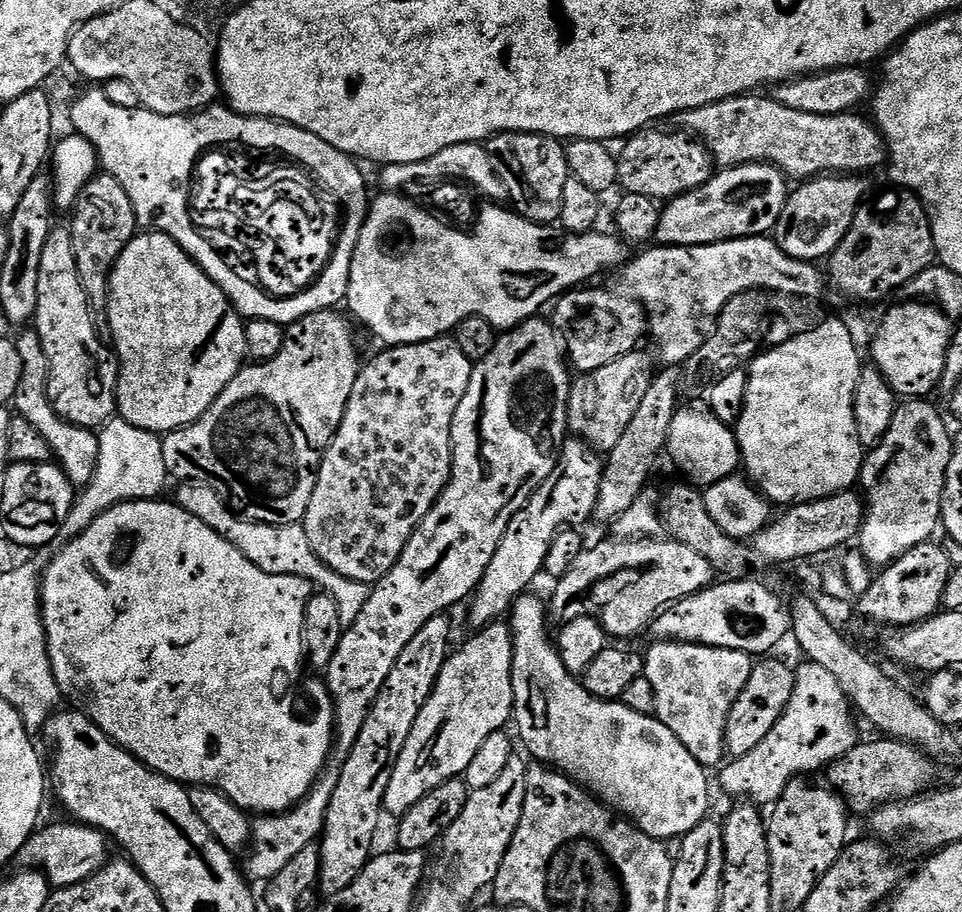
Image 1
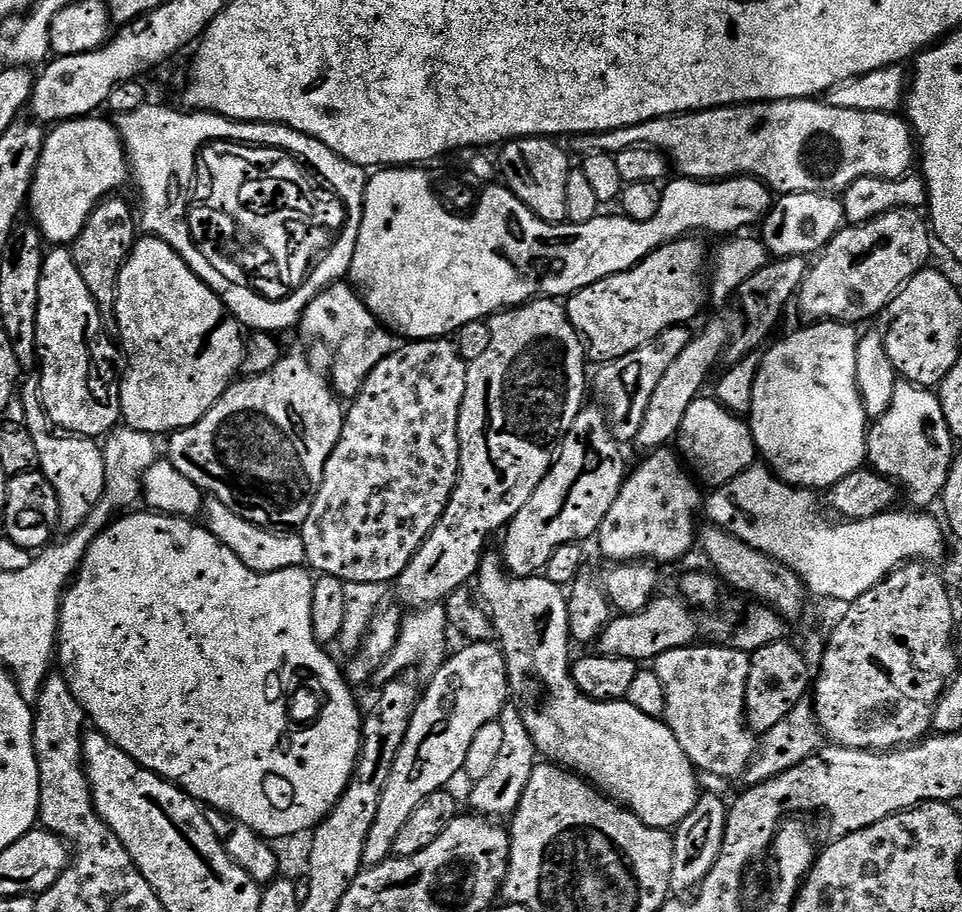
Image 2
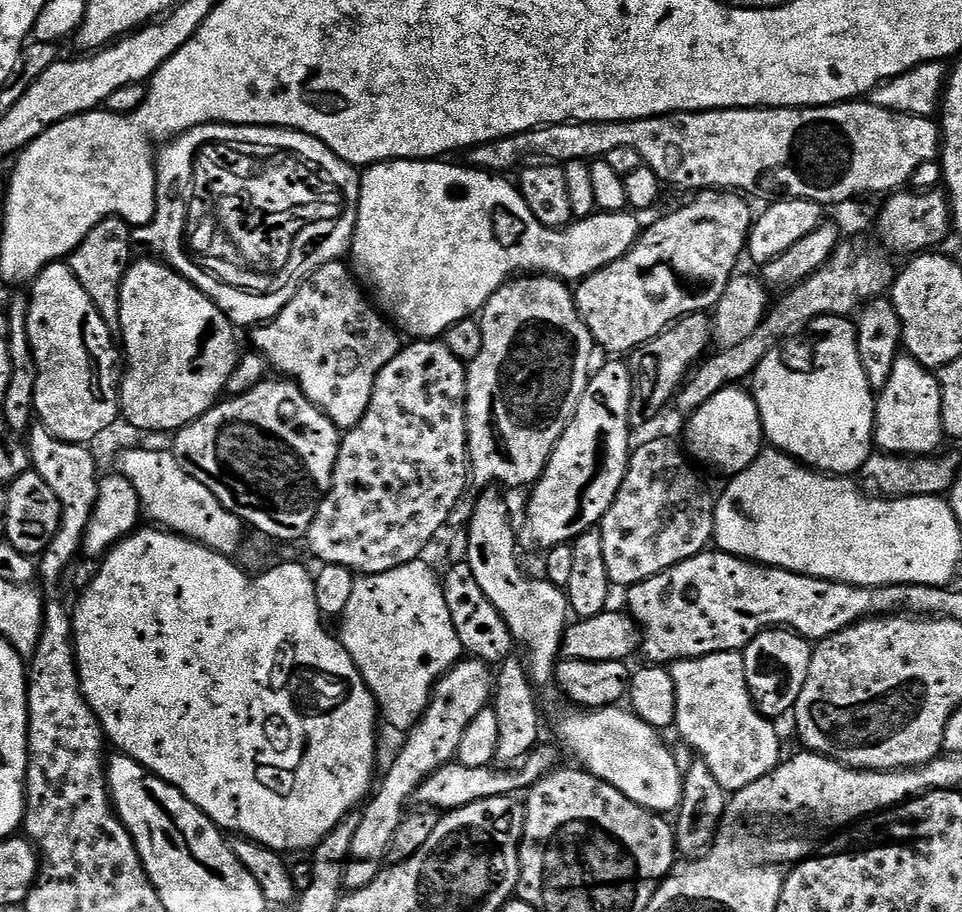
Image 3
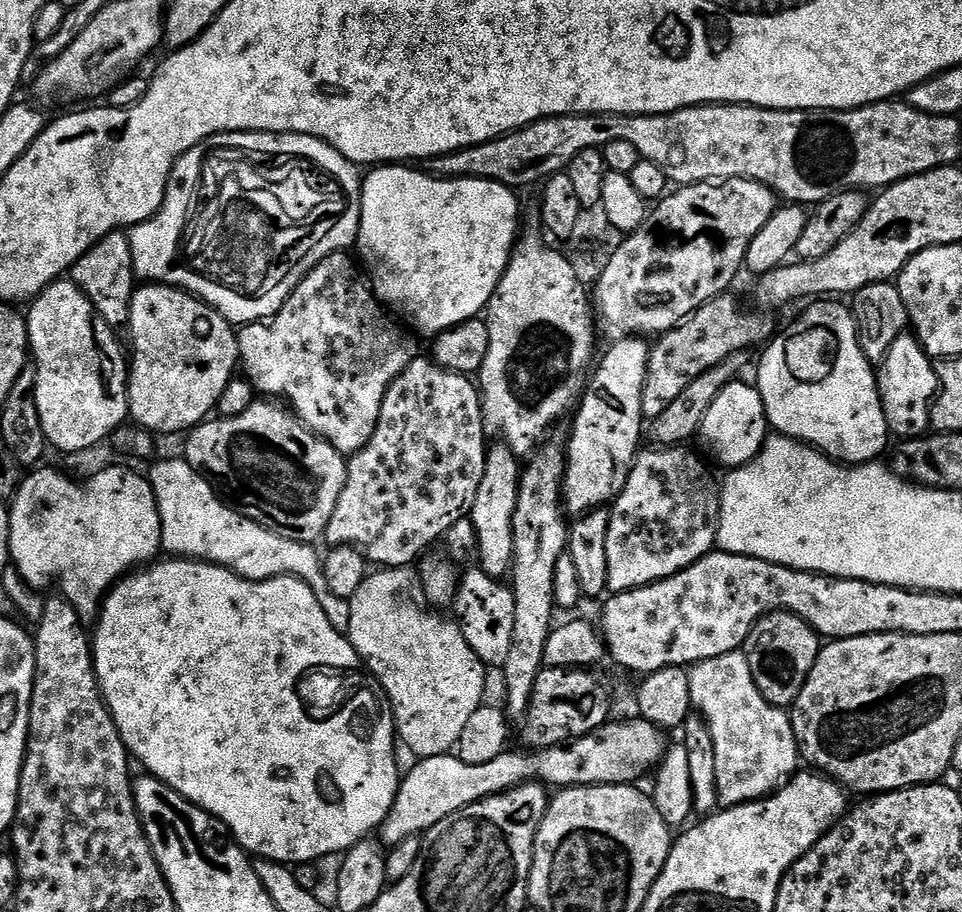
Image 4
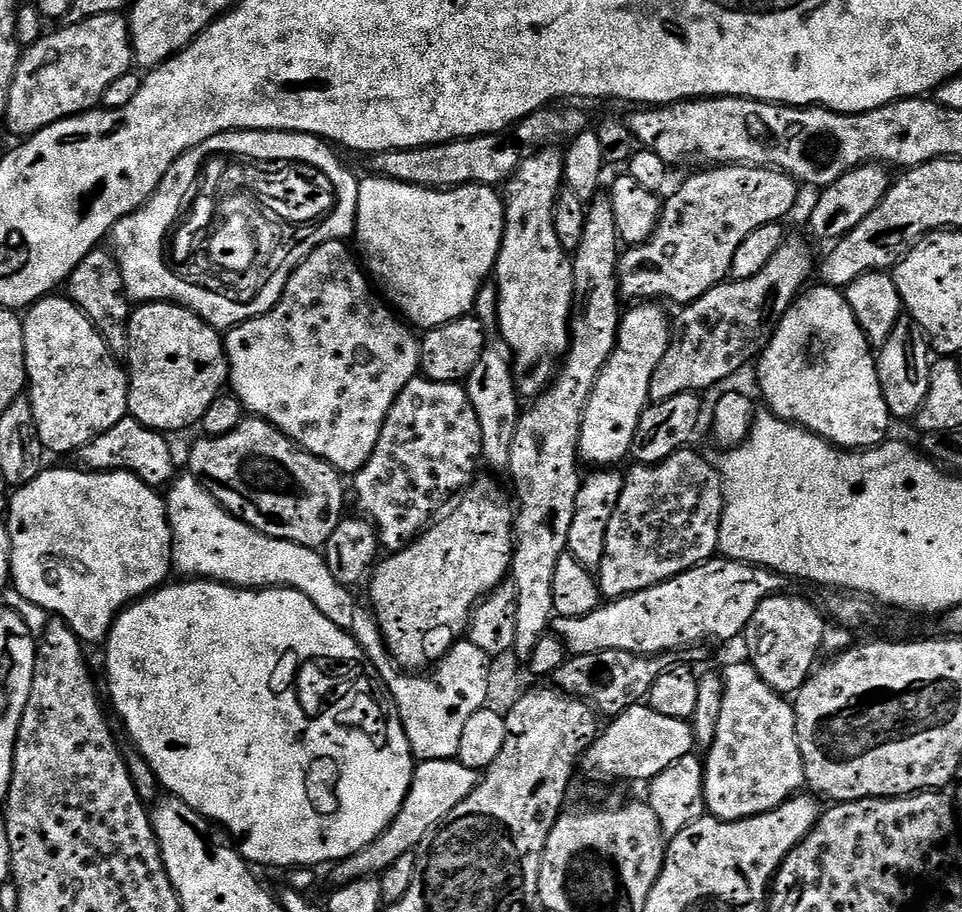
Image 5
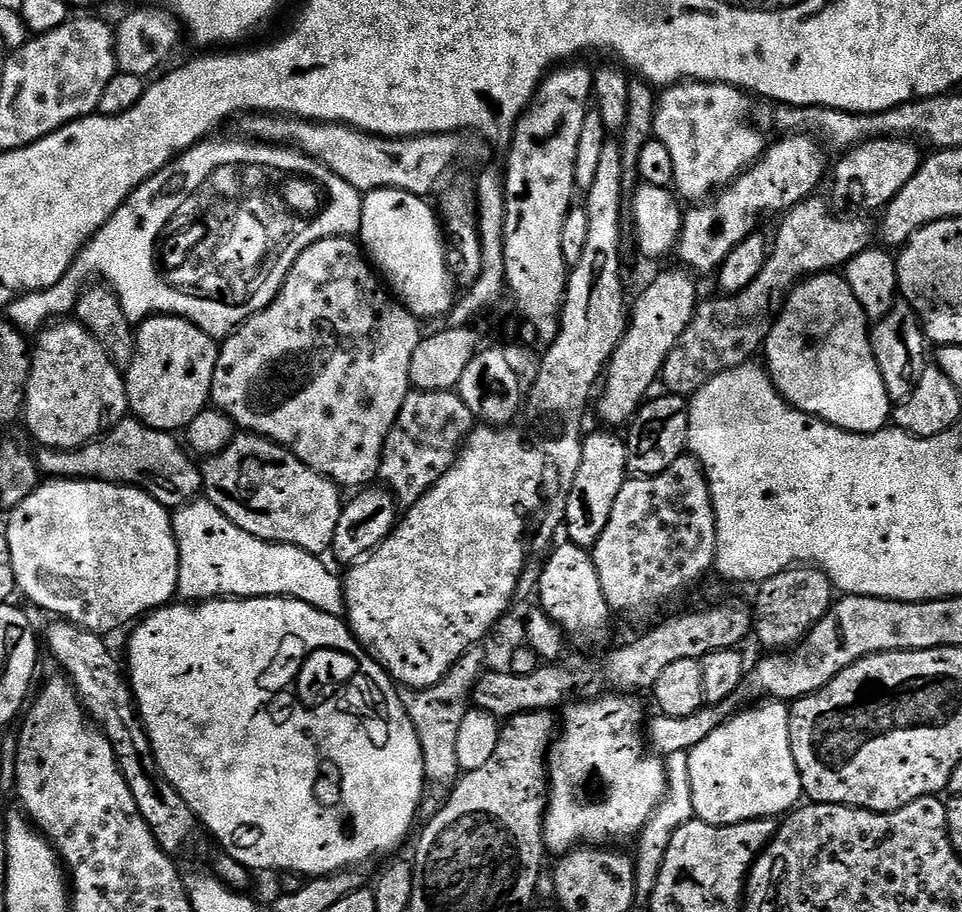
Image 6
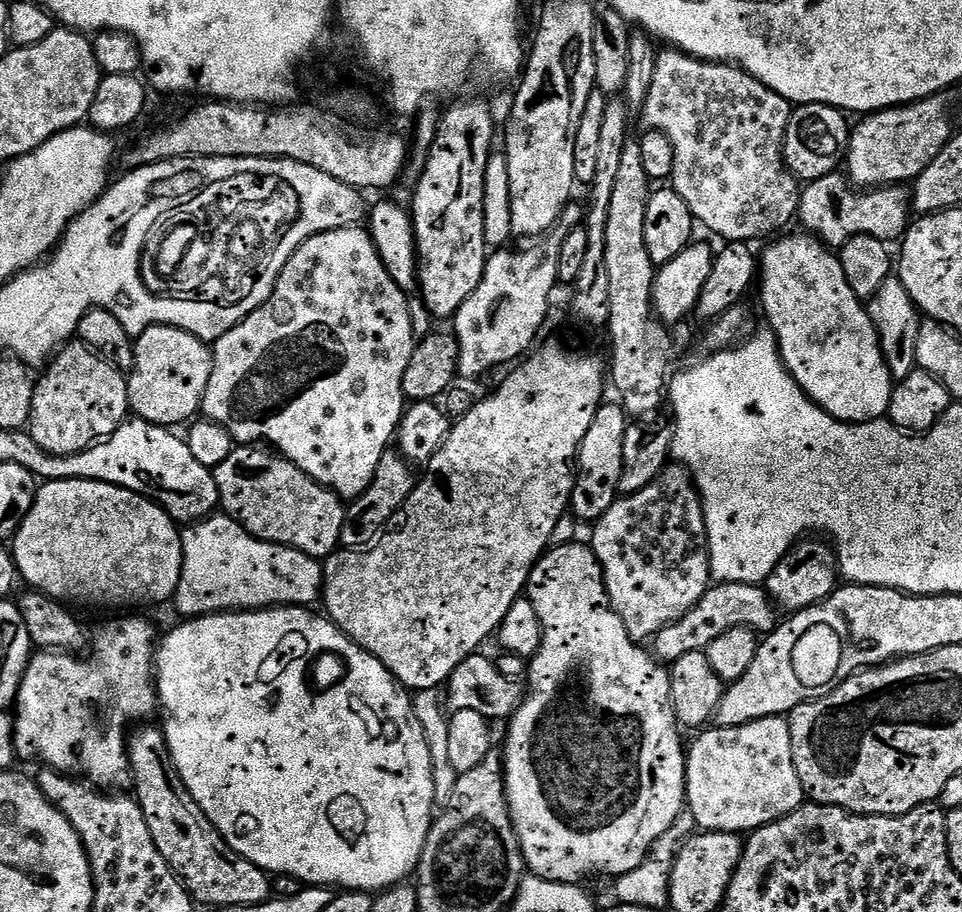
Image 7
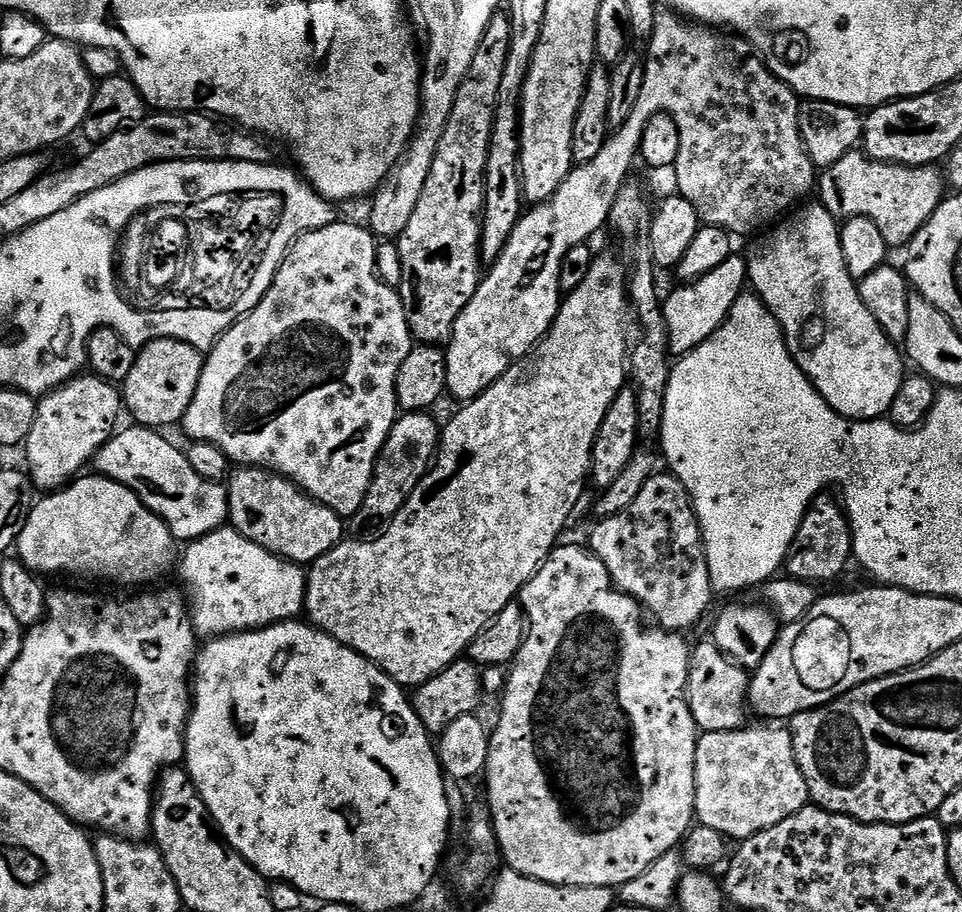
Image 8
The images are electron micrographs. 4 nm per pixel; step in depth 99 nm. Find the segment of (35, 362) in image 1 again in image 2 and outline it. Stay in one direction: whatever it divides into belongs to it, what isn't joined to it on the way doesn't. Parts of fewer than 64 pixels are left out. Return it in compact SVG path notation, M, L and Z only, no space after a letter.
M32 377L23 381L18 392L18 404L24 407L22 422L30 430L34 438L34 447L38 450L39 472L43 474L54 486L54 494L58 498L58 521L65 533L77 532L94 514L94 506L102 498L106 490L106 462L104 461L103 447L91 436L74 436L57 430L52 421L48 419L44 404L40 400L40 377Z

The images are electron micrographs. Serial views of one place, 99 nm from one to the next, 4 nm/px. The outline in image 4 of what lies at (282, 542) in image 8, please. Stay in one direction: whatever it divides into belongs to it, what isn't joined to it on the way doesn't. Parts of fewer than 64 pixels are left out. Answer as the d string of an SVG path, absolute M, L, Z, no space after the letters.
M253 402L237 416L220 416L205 419L187 433L183 441L183 459L195 472L206 478L217 496L242 513L246 518L290 538L294 542L315 545L324 535L334 506L340 504L340 494L348 473L345 453L308 429L299 416L276 402Z

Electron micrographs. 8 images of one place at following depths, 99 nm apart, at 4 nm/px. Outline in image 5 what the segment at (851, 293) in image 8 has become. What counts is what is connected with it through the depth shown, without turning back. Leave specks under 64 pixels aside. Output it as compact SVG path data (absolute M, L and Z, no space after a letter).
M809 287L796 297L780 319L776 333L760 353L755 365L760 392L768 403L765 405L775 416L807 428L838 448L874 448L884 443L884 431L888 428L890 417L878 382L873 345L869 344L862 326L858 326L858 318L854 318L854 310L850 310L847 295L838 288L815 287Z

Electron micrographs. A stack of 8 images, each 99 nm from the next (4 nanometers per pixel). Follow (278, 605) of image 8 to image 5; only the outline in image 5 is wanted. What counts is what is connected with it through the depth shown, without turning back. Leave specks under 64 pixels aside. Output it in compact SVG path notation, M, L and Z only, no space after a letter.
M180 474L173 479L166 492L168 525L172 531L172 562L175 571L181 572L184 578L216 580L233 588L292 588L295 592L306 594L334 626L350 630L354 626L354 614L358 601L352 597L353 589L349 585L338 582L334 574L330 574L330 566L326 566L323 555L317 549L303 548L289 540L279 540L273 536L262 534L258 529L251 528L236 516L232 516L220 503L212 497L191 474Z

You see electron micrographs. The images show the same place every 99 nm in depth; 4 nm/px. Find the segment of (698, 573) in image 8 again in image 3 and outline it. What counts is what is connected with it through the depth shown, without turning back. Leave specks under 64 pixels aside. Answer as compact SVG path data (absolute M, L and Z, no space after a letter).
M660 436L637 447L628 458L628 472L608 513L598 525L602 534L602 554L606 554L606 570L613 585L631 586L662 574L686 558L694 558L713 543L716 535L716 502L710 489L699 476L697 465L686 455L681 441Z

